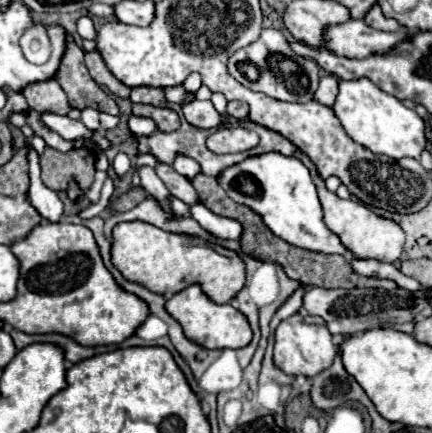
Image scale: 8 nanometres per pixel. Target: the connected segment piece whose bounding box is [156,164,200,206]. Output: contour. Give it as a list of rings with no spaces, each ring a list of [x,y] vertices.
[[[158,164],[158,166],[156,166],[156,174],[158,174],[158,178],[164,182],[164,186],[170,190],[170,194],[172,194],[174,198],[180,198],[182,202],[186,202],[186,204],[190,204],[190,206],[200,202],[200,198],[198,198],[194,186],[190,184],[190,180],[188,180],[186,176],[180,176],[172,166],[168,166],[168,164]]]

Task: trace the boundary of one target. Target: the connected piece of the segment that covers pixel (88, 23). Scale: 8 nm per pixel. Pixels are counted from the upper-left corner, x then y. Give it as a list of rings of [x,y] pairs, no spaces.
[[[82,16],[78,20],[78,34],[84,40],[96,40],[96,30],[94,30],[94,24],[92,24],[92,18],[90,16]]]

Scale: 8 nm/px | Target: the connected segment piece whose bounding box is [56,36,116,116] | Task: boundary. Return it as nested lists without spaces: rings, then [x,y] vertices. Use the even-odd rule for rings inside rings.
[[[72,36],[66,38],[68,38],[68,48],[64,52],[56,78],[60,78],[60,86],[64,88],[70,104],[78,110],[90,106],[96,108],[98,112],[116,116],[116,102],[86,72],[86,66],[82,64],[84,52],[74,44]]]

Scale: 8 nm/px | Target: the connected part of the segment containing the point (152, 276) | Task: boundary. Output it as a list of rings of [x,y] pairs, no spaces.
[[[146,222],[116,224],[112,230],[110,258],[126,280],[142,284],[150,292],[166,298],[192,284],[198,284],[212,302],[226,304],[242,290],[246,280],[244,262],[236,254],[226,258],[208,246],[182,246],[178,234],[164,232]]]

